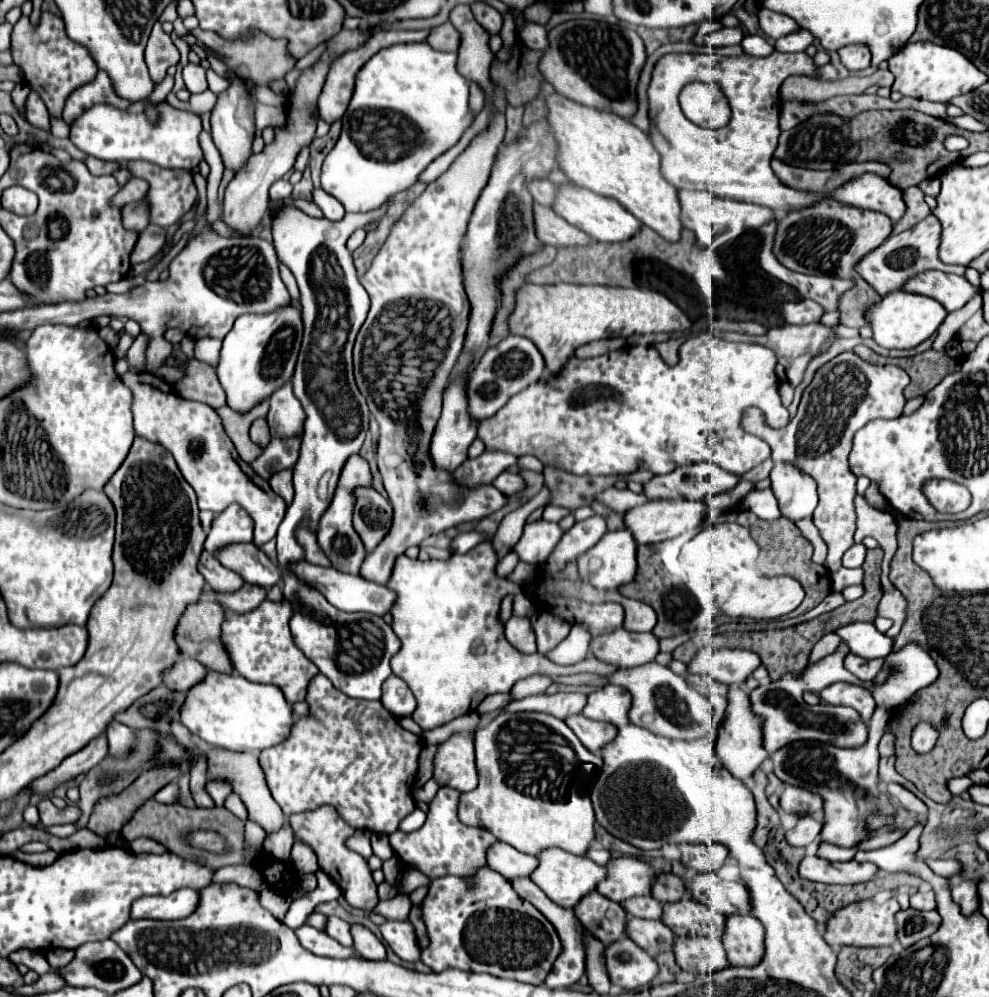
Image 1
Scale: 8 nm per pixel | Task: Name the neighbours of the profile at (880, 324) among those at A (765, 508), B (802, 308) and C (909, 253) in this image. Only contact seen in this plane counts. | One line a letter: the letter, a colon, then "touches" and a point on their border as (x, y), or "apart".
A: apart
B: apart
C: touches (890, 292)

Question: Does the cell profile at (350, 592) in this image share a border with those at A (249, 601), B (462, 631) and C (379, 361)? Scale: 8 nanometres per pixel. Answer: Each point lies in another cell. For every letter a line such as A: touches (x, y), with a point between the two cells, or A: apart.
A: apart
B: touches (395, 596)
C: touches (371, 580)

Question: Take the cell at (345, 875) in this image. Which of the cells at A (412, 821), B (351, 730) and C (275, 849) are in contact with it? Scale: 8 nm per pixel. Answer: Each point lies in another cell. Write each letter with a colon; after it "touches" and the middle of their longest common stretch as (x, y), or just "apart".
A: apart
B: touches (321, 806)
C: touches (292, 830)

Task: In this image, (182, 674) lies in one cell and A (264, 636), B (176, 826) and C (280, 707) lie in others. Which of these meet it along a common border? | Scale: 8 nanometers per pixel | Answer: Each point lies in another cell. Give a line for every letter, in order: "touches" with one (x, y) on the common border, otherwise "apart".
A: apart
B: apart
C: touches (197, 683)

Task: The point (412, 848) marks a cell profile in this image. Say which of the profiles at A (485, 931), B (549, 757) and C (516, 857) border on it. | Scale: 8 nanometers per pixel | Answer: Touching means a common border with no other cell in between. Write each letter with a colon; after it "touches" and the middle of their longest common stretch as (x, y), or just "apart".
A: touches (460, 875)
B: touches (472, 825)
C: touches (488, 852)

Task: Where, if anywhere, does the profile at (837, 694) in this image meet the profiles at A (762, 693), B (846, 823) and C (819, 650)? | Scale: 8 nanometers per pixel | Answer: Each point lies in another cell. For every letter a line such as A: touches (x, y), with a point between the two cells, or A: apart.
A: touches (848, 706)
B: touches (873, 712)
C: apart

